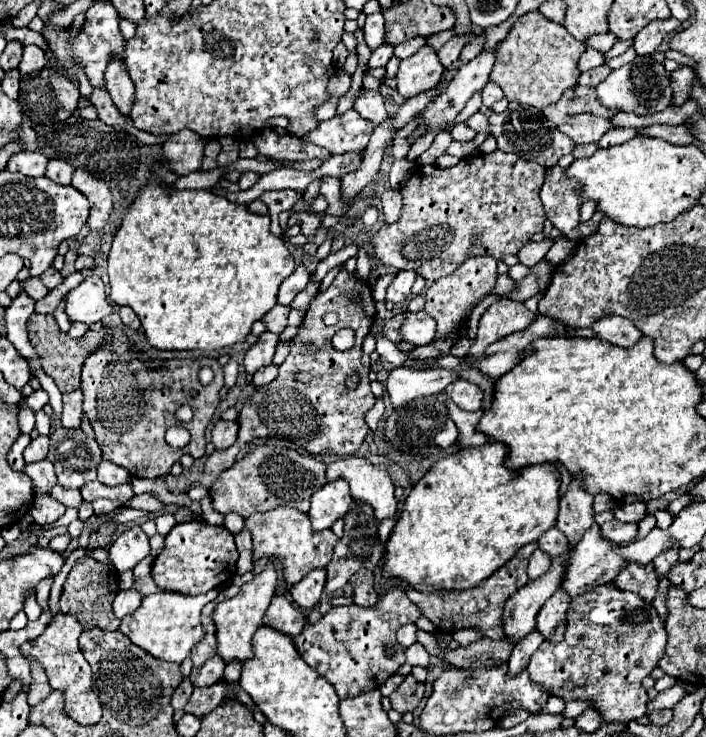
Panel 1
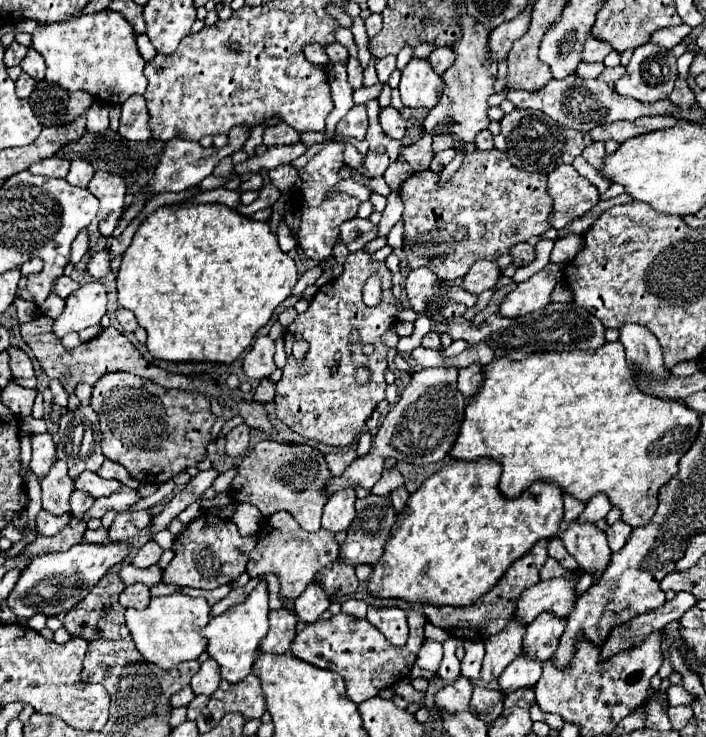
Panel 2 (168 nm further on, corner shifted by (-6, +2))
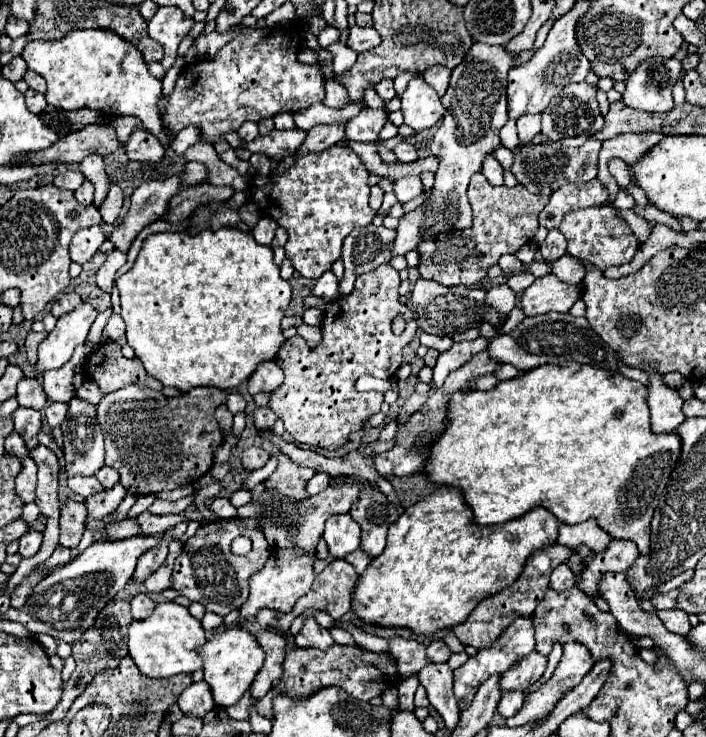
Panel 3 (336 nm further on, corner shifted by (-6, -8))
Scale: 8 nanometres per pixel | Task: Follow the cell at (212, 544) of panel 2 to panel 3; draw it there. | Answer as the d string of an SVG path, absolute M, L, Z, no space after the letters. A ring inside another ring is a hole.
M218 520L198 528L198 532L186 540L182 554L176 558L172 572L172 590L180 592L192 602L204 604L206 610L220 616L230 614L240 608L248 598L248 578L264 566L270 554L270 544L266 536L256 528L238 528L234 522ZM238 536L248 536L252 540L252 550L246 556L234 556L230 544Z

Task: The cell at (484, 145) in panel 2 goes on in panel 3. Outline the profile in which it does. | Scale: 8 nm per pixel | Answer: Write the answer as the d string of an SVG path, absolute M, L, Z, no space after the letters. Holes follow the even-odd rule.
M486 154L484 162L482 162L482 174L488 178L488 182L492 182L494 186L502 184L502 166L500 162L494 158L494 154Z

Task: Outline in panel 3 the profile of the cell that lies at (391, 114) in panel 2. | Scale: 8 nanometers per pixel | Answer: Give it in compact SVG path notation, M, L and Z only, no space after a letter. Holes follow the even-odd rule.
M406 140L398 142L398 146L392 152L394 152L394 156L396 156L398 162L414 162L418 158L416 156L416 148L410 142L406 142Z

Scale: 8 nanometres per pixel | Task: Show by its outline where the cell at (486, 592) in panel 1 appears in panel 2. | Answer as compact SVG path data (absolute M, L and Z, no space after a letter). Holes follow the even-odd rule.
M540 540L534 544L534 548L518 558L510 568L508 572L500 578L500 582L490 590L486 592L482 598L478 598L472 606L466 606L466 608L450 608L450 606L424 606L424 614L426 618L434 624L434 626L440 626L444 628L446 632L450 632L450 636L456 636L456 638L462 638L462 640L488 640L490 636L502 632L508 624L508 620L514 616L514 608L516 608L516 602L520 598L520 594L538 584L540 582L540 568L544 566L544 560L548 558L548 540Z

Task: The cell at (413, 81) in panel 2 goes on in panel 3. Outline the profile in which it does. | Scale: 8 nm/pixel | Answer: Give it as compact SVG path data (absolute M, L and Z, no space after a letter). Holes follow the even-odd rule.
M422 76L408 82L400 100L402 100L404 124L414 128L416 132L434 126L444 114L440 96L434 92L432 86L426 84Z

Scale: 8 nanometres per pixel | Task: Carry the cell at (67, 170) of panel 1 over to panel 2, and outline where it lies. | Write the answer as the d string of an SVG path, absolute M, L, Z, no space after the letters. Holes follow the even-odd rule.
M74 160L70 166L70 172L66 176L66 182L72 186L80 186L80 188L88 188L90 180L92 180L94 168L86 162L86 160Z

